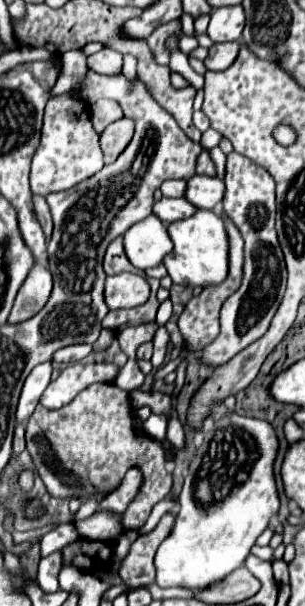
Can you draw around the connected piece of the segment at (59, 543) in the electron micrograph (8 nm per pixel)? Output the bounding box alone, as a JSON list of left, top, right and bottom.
[40,525,80,557]

